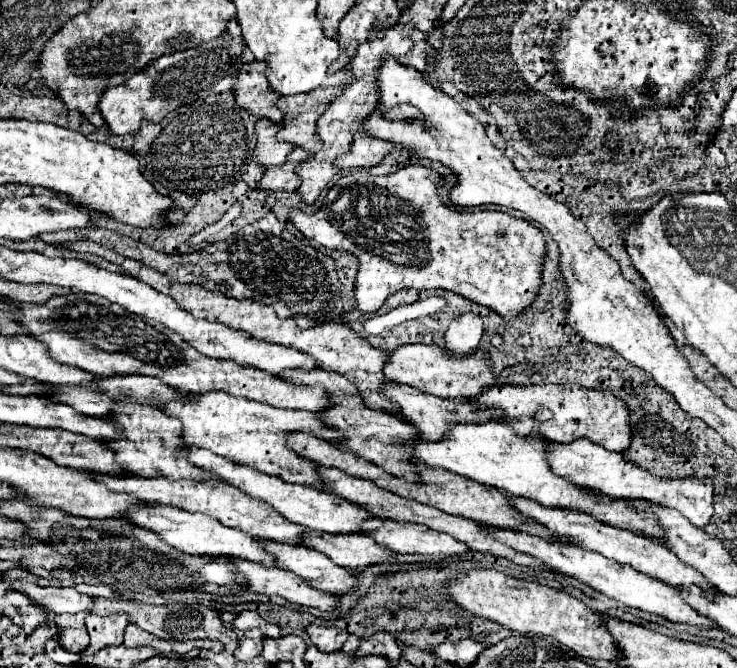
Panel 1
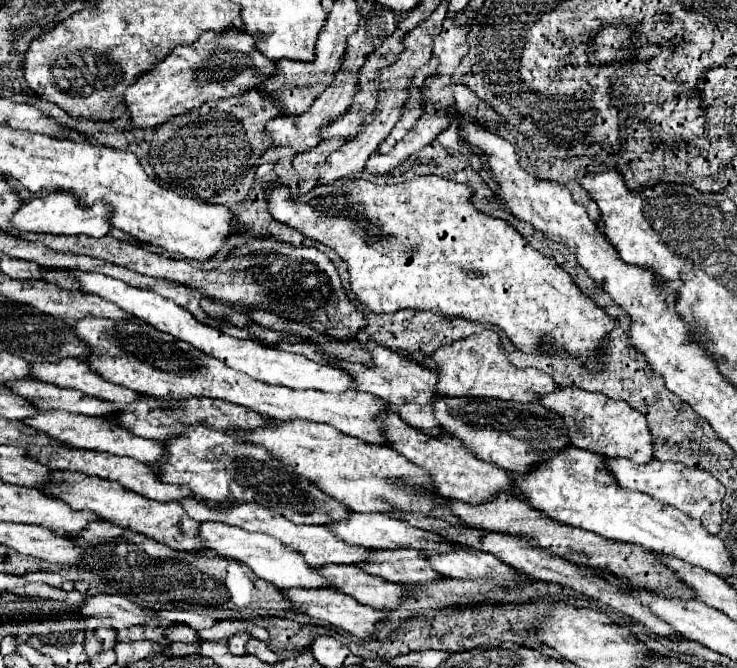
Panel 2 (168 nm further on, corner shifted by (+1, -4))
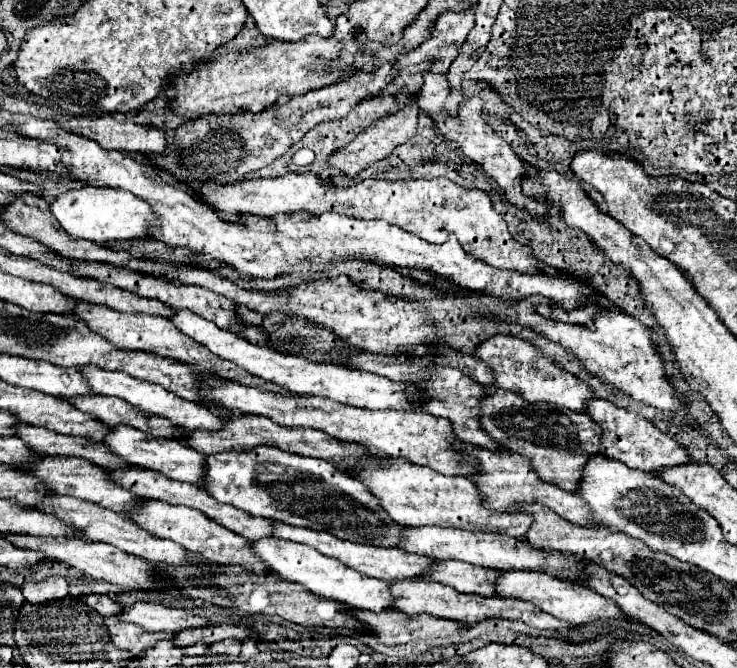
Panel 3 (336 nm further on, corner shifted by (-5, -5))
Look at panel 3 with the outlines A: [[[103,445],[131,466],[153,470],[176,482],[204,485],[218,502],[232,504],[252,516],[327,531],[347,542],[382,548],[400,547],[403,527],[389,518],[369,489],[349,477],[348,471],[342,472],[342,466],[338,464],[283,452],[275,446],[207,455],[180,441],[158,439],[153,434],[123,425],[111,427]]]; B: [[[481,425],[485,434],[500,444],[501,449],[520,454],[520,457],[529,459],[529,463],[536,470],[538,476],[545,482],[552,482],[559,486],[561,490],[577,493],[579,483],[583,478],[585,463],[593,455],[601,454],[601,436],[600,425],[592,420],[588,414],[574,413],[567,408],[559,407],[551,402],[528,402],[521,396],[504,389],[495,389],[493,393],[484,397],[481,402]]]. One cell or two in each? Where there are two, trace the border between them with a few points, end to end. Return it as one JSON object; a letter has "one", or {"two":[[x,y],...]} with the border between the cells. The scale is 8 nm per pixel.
{"A":{"two":[[207,455],[204,459],[204,473],[201,476],[203,484]]},"B":"one"}

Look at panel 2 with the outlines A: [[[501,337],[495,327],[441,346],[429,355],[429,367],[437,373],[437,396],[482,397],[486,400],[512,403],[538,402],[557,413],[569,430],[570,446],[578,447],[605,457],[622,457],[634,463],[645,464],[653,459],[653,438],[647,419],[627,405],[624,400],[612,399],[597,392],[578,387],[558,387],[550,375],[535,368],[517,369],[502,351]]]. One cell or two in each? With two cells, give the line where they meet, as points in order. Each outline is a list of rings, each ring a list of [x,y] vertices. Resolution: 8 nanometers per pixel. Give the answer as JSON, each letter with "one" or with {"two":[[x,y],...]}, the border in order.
{"A":{"two":[[558,387],[550,392],[538,395],[534,399],[535,401]]}}

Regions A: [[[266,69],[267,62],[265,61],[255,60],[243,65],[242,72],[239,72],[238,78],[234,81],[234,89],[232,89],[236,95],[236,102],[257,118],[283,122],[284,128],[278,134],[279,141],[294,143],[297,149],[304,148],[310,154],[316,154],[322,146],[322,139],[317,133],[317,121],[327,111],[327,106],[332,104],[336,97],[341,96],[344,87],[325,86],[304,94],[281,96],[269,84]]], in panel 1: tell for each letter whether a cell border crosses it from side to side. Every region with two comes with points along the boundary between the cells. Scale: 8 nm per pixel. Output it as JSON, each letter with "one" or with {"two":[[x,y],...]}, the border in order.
{"A":{"two":[[282,96],[277,101],[277,106],[284,113],[283,121]]}}

